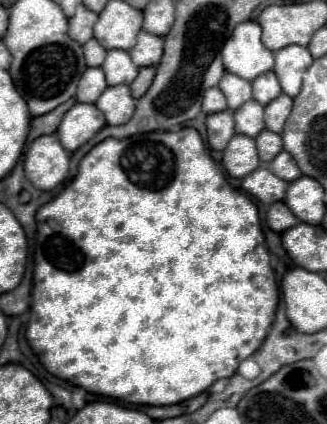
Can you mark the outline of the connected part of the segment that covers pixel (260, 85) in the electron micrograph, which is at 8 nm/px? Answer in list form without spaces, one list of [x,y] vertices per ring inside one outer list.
[[[264,72],[256,80],[252,80],[252,90],[254,90],[254,100],[260,100],[260,104],[264,106],[282,92],[274,72]]]

